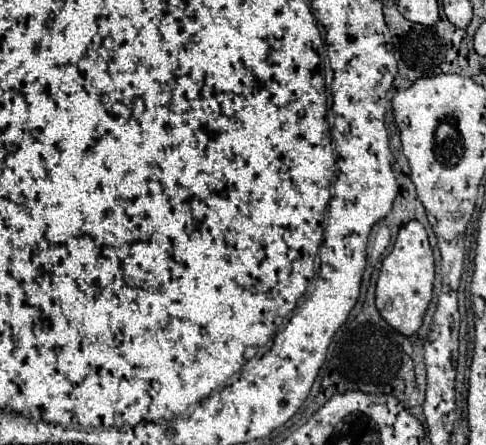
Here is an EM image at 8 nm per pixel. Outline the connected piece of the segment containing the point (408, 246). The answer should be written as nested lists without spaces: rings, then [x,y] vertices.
[[[407,222],[395,240],[393,250],[385,256],[379,280],[377,280],[377,310],[389,326],[399,330],[405,336],[411,336],[419,330],[425,310],[433,298],[433,254],[427,240],[427,232],[421,222]]]

